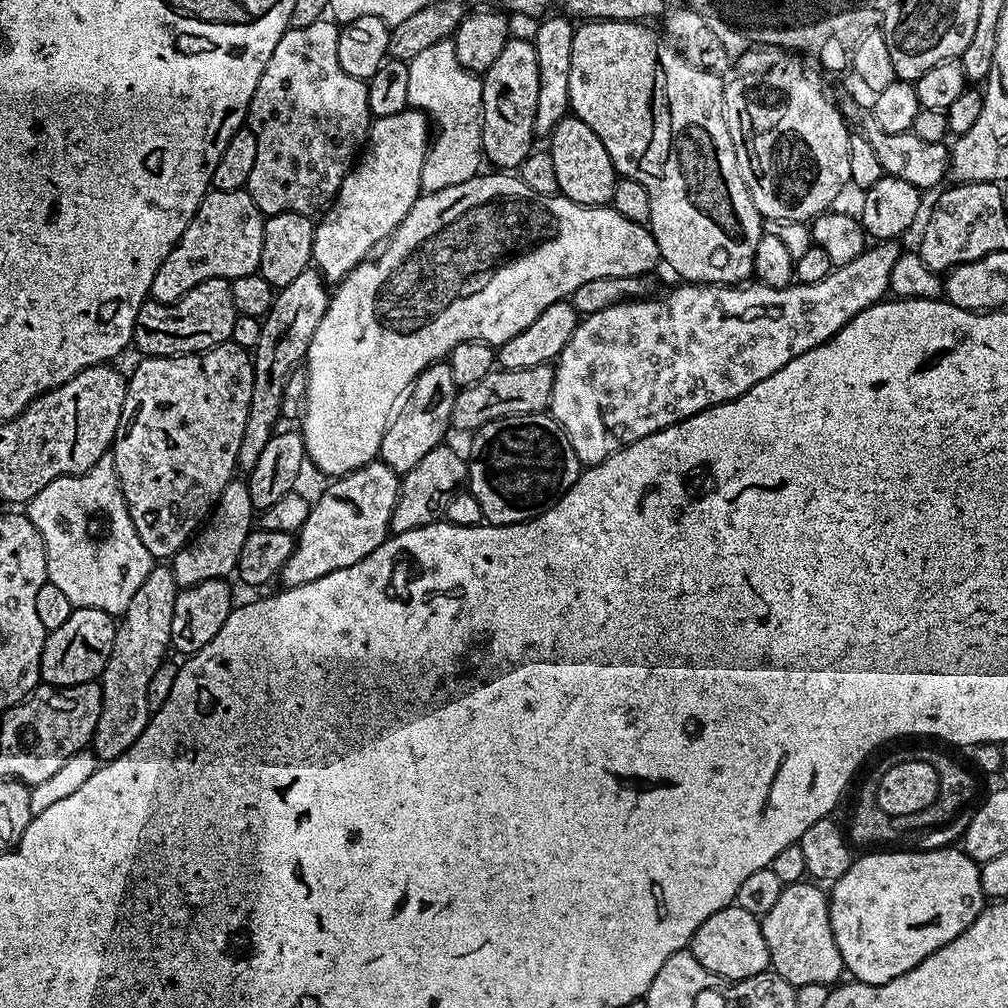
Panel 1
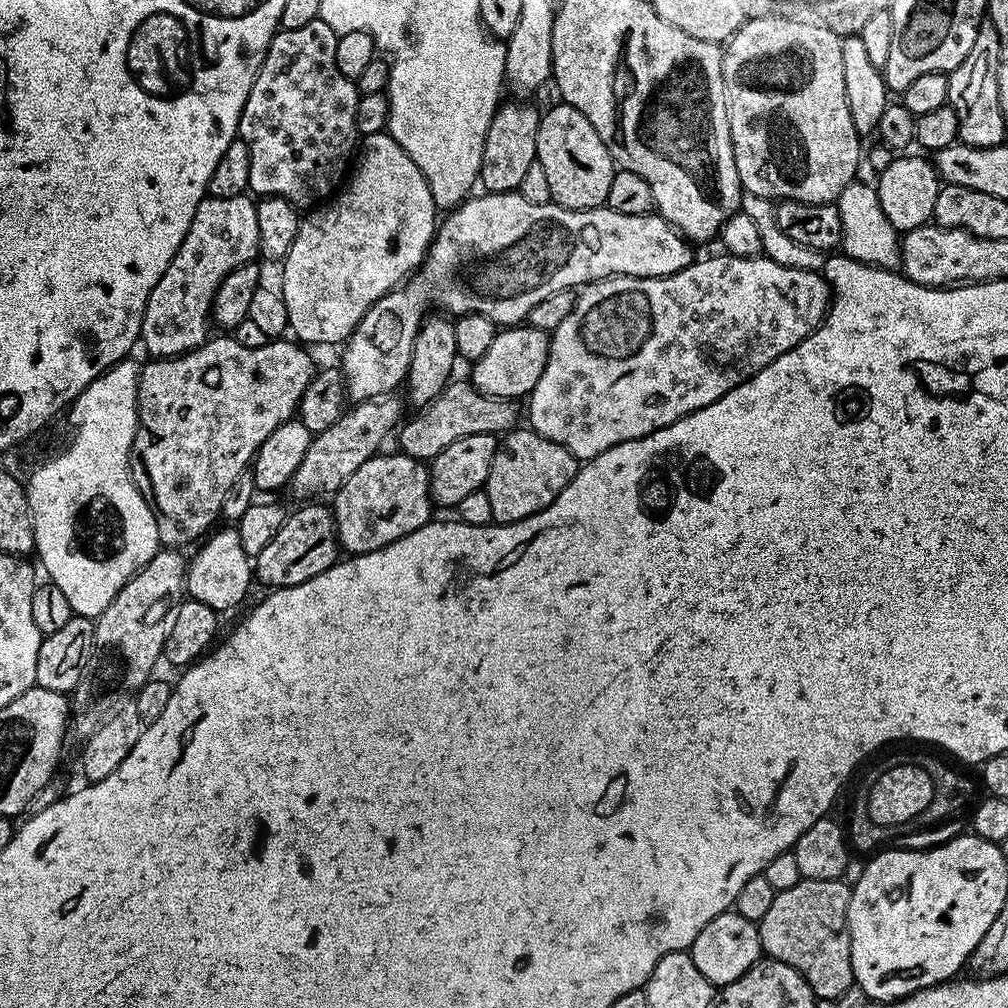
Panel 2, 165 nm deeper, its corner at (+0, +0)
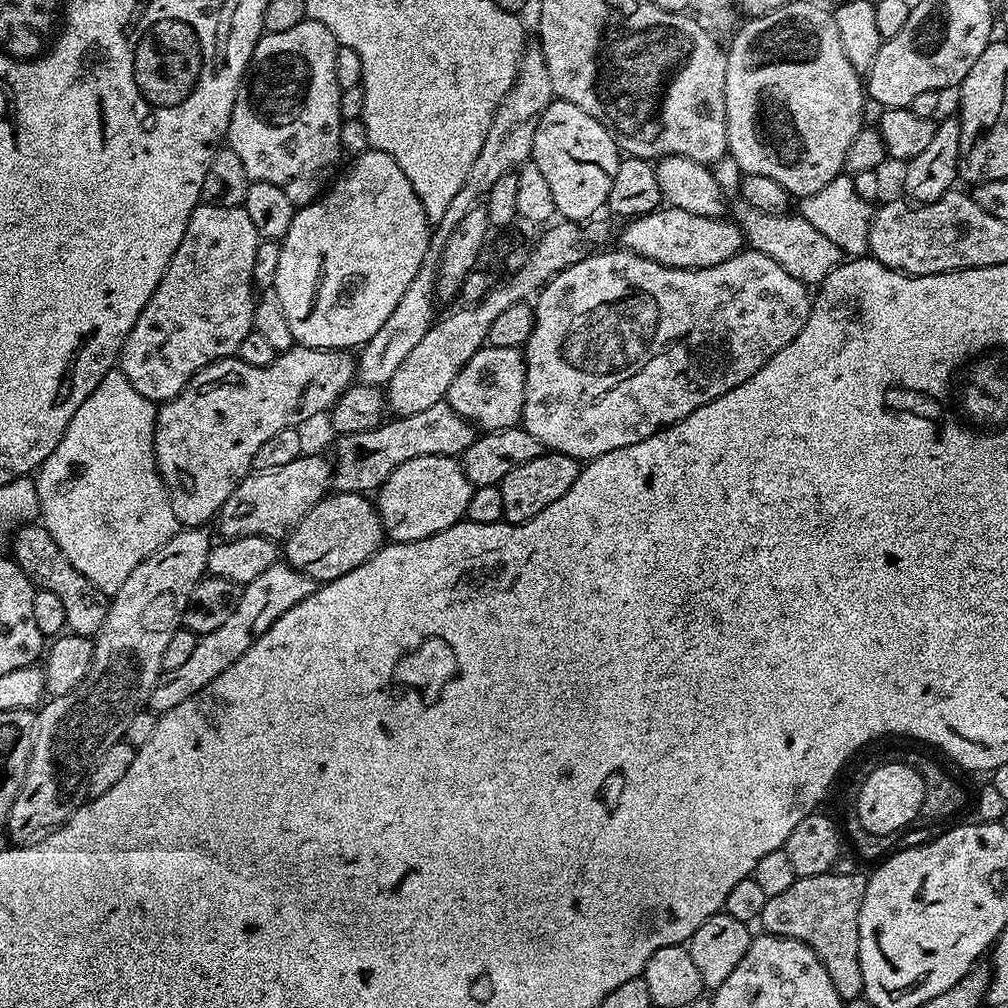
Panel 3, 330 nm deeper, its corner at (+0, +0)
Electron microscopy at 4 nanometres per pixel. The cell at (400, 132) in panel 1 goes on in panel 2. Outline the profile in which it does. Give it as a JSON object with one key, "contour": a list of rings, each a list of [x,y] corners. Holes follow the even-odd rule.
{"contour":[[[387,131],[363,137],[358,148],[358,159],[355,161],[346,183],[331,197],[328,206],[328,209],[324,209],[324,206],[317,207],[301,219],[298,226],[298,238],[294,238],[294,246],[290,246],[286,258],[282,262],[284,273],[280,276],[280,284],[278,283],[278,291],[284,295],[286,302],[286,314],[291,335],[304,346],[313,346],[312,344],[343,345],[366,314],[366,310],[370,310],[370,306],[374,306],[374,302],[378,302],[378,298],[382,298],[387,292],[391,292],[393,288],[403,284],[424,263],[424,256],[428,253],[428,247],[432,245],[432,237],[435,236],[438,227],[438,209],[422,170],[418,170],[418,166],[414,166],[410,154],[406,154],[406,150],[402,150],[402,146],[398,146],[398,142],[394,142],[394,138],[389,136]]]}

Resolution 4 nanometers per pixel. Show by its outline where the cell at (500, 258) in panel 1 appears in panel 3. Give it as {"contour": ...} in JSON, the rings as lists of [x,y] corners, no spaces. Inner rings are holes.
{"contour":[[[661,206],[656,211],[638,216],[627,221],[624,228],[623,247],[627,251],[645,256],[668,268],[705,268],[718,266],[718,262],[726,262],[726,258],[736,255],[745,247],[744,233],[740,231],[739,224],[728,218],[702,218],[698,214],[686,214],[686,210]]]}

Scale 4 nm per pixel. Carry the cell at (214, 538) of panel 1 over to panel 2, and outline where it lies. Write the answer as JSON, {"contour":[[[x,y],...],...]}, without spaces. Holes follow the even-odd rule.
{"contour":[[[235,527],[211,533],[204,541],[204,546],[196,556],[187,563],[185,571],[185,591],[187,595],[196,601],[203,602],[206,606],[224,613],[236,607],[246,596],[250,582],[253,583],[254,572],[249,556],[242,548],[241,538]]]}

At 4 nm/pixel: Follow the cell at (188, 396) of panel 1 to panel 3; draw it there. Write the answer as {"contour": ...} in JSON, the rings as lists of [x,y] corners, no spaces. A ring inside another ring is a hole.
{"contour":[[[294,346],[290,350],[279,353],[276,360],[270,362],[270,366],[266,366],[265,368],[262,366],[250,366],[238,358],[229,358],[227,360],[216,360],[213,364],[207,364],[205,368],[198,370],[198,374],[194,374],[194,378],[190,378],[188,385],[177,396],[172,400],[163,401],[159,405],[156,414],[154,442],[152,443],[152,449],[156,455],[156,469],[160,471],[162,482],[168,491],[170,506],[174,510],[174,518],[177,525],[184,528],[198,528],[207,525],[209,523],[207,520],[211,516],[213,519],[219,513],[220,508],[226,502],[226,498],[230,498],[230,494],[235,490],[236,486],[241,484],[245,476],[253,471],[252,463],[254,462],[254,454],[258,454],[260,447],[273,434],[278,434],[278,430],[296,427],[304,418],[309,418],[312,414],[328,412],[339,397],[354,384],[357,376],[358,364],[351,351],[333,350],[330,348],[305,348],[303,346]]]}

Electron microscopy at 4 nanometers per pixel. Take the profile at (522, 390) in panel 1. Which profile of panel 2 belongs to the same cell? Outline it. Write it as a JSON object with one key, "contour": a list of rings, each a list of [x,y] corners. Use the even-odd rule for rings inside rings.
{"contour":[[[453,379],[444,387],[442,394],[434,398],[434,402],[415,413],[413,420],[405,419],[399,425],[399,451],[421,462],[431,462],[438,454],[442,454],[442,450],[446,450],[446,446],[450,446],[450,442],[458,442],[458,438],[470,438],[470,434],[496,436],[517,427],[516,407],[511,400],[482,394],[467,379]]]}

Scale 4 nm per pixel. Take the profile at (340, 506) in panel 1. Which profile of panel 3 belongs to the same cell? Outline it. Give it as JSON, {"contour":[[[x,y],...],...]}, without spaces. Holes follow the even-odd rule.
{"contour":[[[423,456],[410,458],[410,462],[402,462],[398,470],[388,475],[374,496],[376,513],[384,527],[384,535],[389,541],[397,544],[425,540],[450,526],[461,523],[467,517],[470,506],[472,483],[466,478],[463,463],[454,456]]]}

